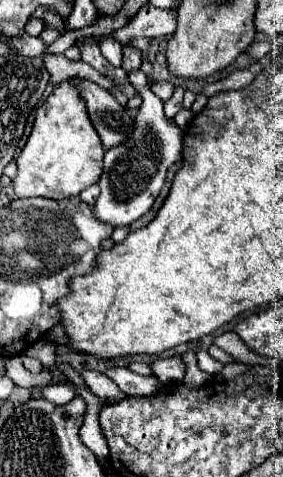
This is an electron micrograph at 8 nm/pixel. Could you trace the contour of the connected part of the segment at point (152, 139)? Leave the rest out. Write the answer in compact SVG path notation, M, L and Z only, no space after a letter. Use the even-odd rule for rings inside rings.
M138 69L128 75L130 83L134 85L136 93L144 99L138 117L136 117L136 129L130 137L130 141L124 141L122 145L108 149L104 155L104 171L100 177L100 197L92 205L94 215L98 221L110 225L112 229L128 227L136 219L140 219L158 197L164 179L166 169L182 157L182 131L176 125L170 125L162 111L162 101L150 91L148 77Z

